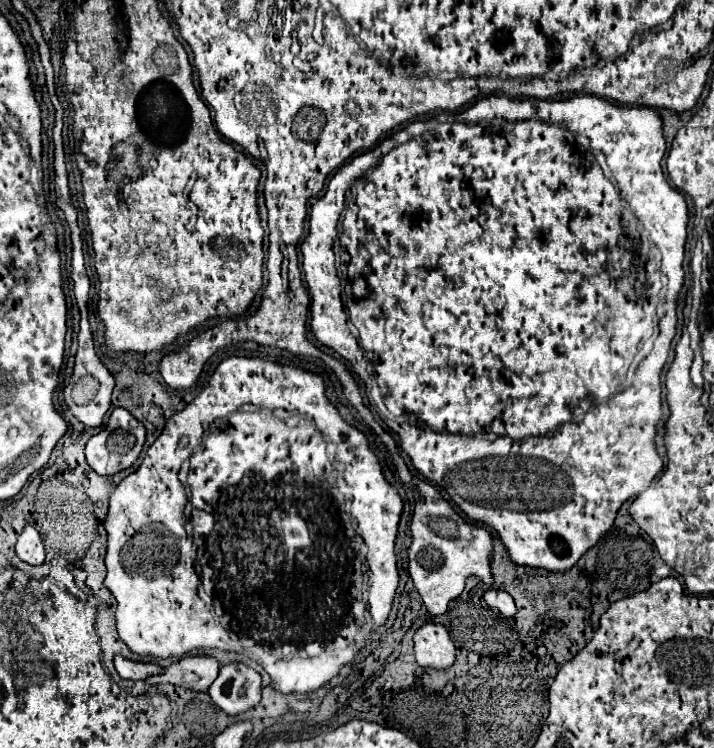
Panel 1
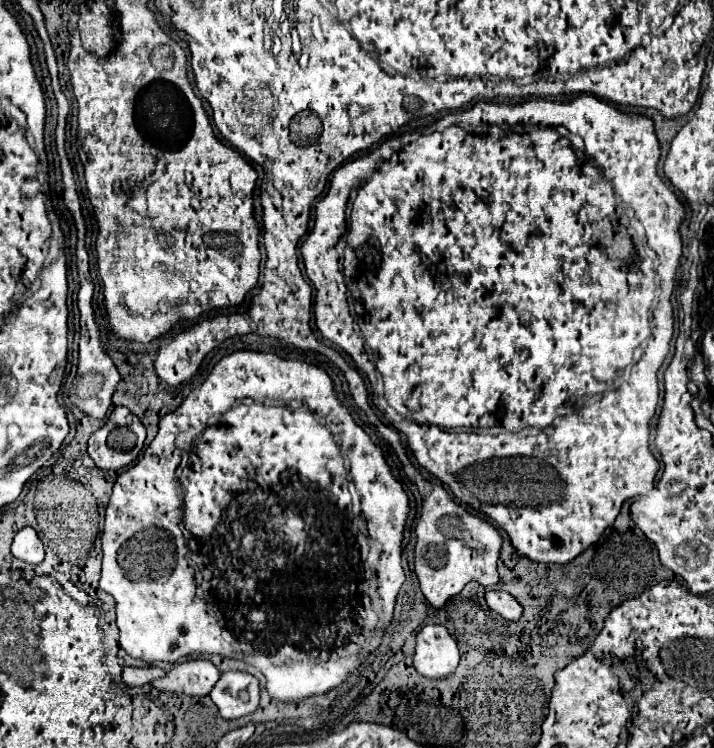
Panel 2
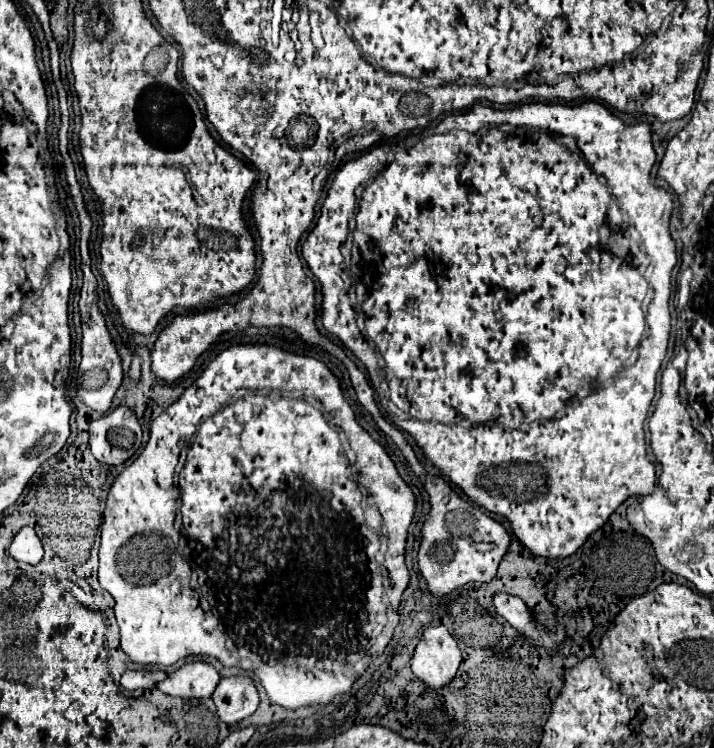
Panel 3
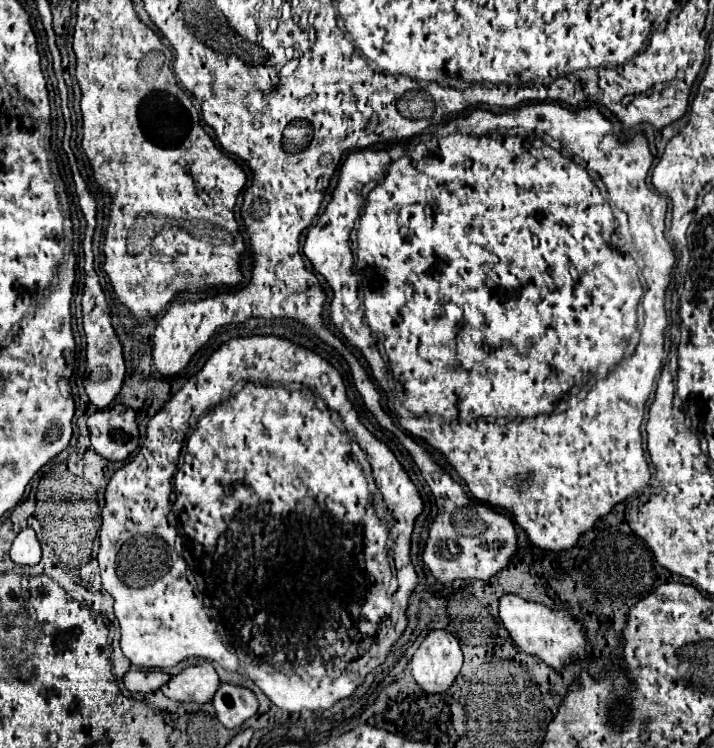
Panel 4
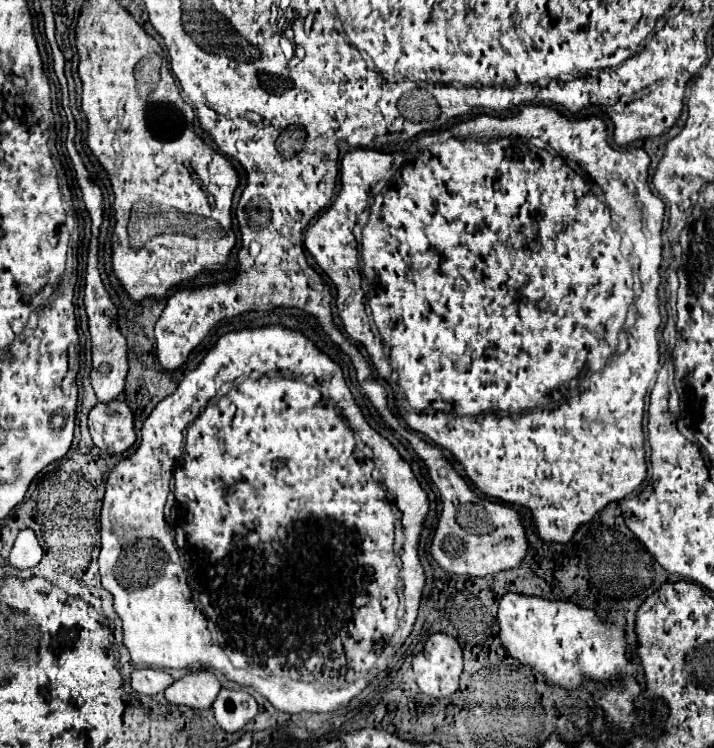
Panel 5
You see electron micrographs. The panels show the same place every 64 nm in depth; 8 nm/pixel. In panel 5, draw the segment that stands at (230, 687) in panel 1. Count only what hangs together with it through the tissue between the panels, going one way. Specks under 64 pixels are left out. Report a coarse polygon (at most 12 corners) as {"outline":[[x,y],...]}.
{"outline":[[220,690],[212,710],[224,732],[258,714],[246,690]]}

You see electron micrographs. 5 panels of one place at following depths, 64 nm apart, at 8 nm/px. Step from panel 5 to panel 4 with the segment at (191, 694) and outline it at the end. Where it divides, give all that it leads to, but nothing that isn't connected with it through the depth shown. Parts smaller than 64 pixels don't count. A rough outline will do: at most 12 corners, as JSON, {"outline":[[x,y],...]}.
{"outline":[[210,662],[190,666],[164,684],[166,698],[206,704],[220,688]]}

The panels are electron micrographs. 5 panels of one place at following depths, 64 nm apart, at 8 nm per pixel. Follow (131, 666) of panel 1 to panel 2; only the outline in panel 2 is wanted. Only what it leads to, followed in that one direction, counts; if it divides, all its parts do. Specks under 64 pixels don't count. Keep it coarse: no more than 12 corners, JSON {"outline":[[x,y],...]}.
{"outline":[[124,668],[126,686],[144,686],[166,672],[162,668]]}

